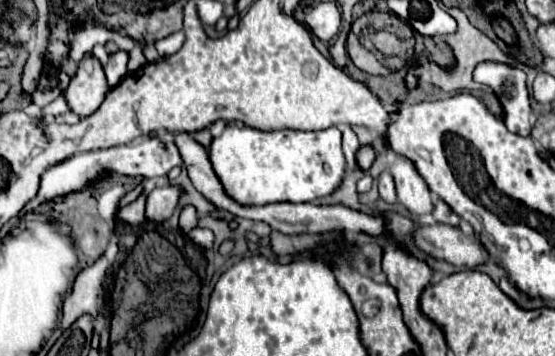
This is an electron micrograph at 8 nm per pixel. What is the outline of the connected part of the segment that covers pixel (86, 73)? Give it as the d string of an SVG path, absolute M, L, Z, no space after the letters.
M86 55L78 63L78 71L72 77L68 89L62 93L70 111L74 111L78 117L90 117L102 105L108 93L102 65L94 57Z

